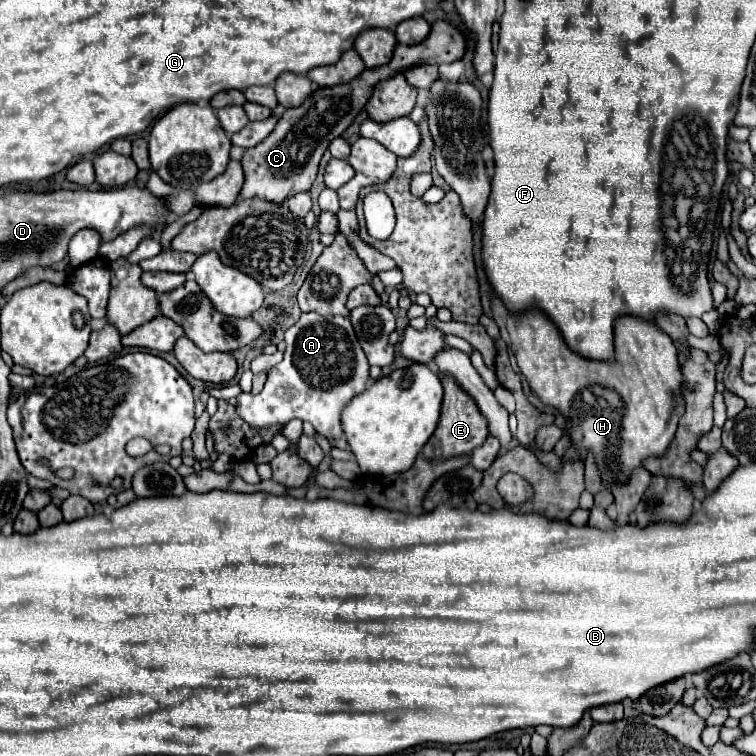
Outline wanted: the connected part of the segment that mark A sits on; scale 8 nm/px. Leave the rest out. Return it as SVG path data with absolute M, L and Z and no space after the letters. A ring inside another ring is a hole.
M317 312L301 314L301 318L285 332L285 358L271 368L267 382L259 394L241 394L237 414L251 422L253 426L271 426L271 424L287 424L291 418L301 418L313 424L313 428L327 436L327 438L339 438L343 434L341 430L341 410L343 406L355 396L365 390L369 380L369 364L367 358L359 346L359 340L353 332L349 316L321 316Z

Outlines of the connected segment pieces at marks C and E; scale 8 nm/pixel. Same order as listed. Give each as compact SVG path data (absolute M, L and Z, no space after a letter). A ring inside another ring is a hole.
M437 20L435 24L441 24L441 26L433 26L435 32L447 34L447 36L441 36L441 42L439 42L441 60L437 60L433 56L437 50L437 44L431 46L431 38L425 42L413 44L413 46L397 44L393 58L387 66L365 68L349 84L339 84L339 86L331 86L331 88L317 88L301 106L285 110L285 114L279 118L275 130L263 142L259 142L257 146L253 146L251 150L245 152L245 156L241 160L243 168L245 168L245 184L239 194L239 200L259 196L267 202L283 202L291 192L297 194L297 192L309 190L315 176L317 176L321 156L327 150L329 142L333 138L341 136L341 132L363 110L363 106L367 104L371 90L377 82L381 82L383 78L391 78L393 74L407 70L411 66L417 66L417 64L439 64L439 62L449 64L449 62L463 58L465 48L467 48L465 34L459 32L455 26L451 26L445 20ZM391 66L393 66L393 70L391 70Z
M441 374L441 382L445 388L445 396L443 396L443 404L441 404L441 418L439 424L433 432L433 436L429 438L429 442L423 446L423 454L427 458L435 458L435 460L447 460L453 456L463 456L463 454L471 454L475 446L479 446L487 434L487 420L481 414L479 406L475 404L475 400L453 380L453 376L449 374Z

